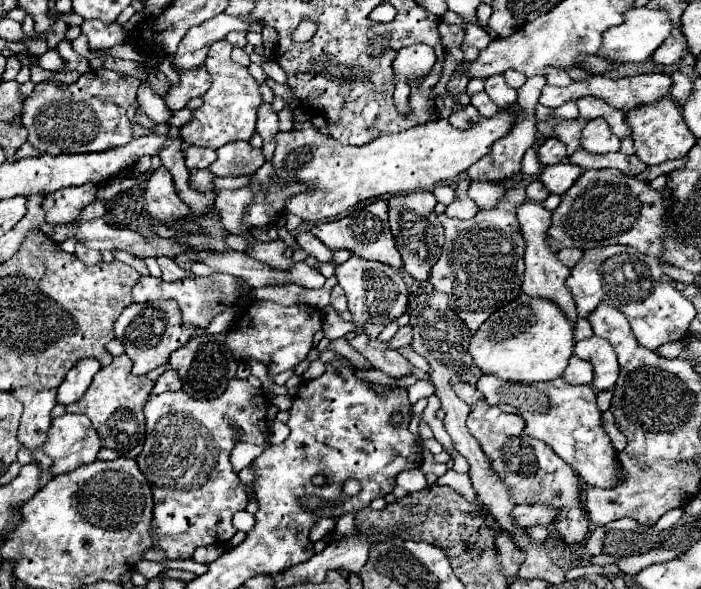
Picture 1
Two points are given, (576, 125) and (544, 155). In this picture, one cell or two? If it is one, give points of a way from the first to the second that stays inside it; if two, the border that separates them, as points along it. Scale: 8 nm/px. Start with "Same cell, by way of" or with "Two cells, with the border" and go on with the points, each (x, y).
Two cells, with the border (553, 137), (558, 138), (558, 140), (561, 140), (566, 145), (566, 158)

